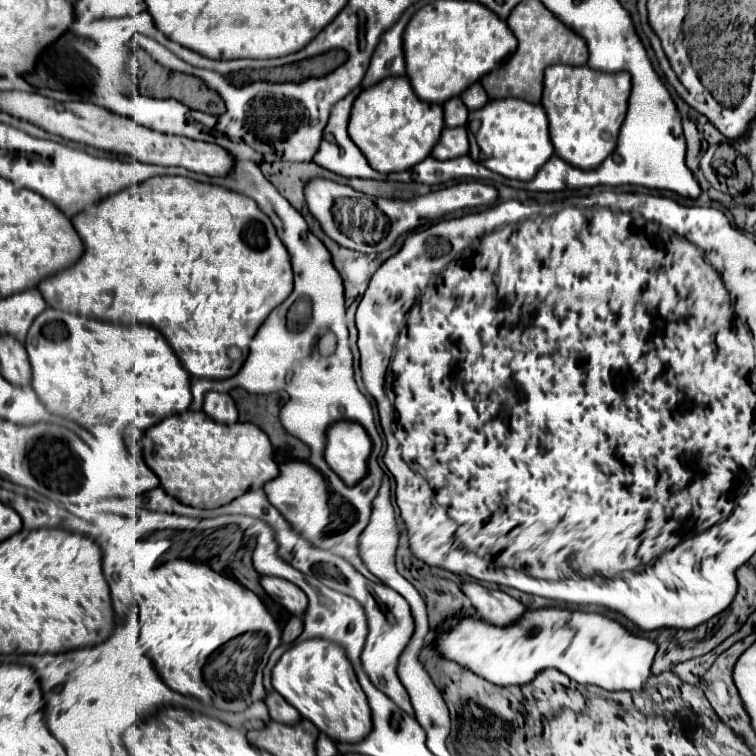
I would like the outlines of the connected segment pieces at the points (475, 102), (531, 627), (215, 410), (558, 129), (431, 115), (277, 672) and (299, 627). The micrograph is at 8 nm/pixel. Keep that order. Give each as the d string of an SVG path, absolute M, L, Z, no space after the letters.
M473 83L467 91L463 91L461 99L463 99L463 103L467 103L467 107L479 109L479 107L483 107L483 105L489 101L489 95L487 95L485 89L481 87L481 83Z
M557 607L531 609L531 615L523 615L523 619L515 623L515 627L495 627L483 619L463 619L463 615L459 615L443 627L435 643L447 655L447 659L457 661L459 665L475 671L477 675L495 685L523 685L529 683L539 671L553 667L577 683L597 685L605 691L641 689L641 685L651 675L651 665L657 653L655 641L633 635L623 625L601 613L583 613Z
M207 393L203 411L207 417L215 419L215 423L235 423L237 421L237 407L227 393Z
M551 65L545 69L543 107L549 117L555 153L579 169L597 169L615 149L619 127L627 113L631 93L629 73L601 73L587 65Z
M401 75L387 77L375 87L361 91L353 103L349 135L353 143L363 151L371 167L375 167L375 171L395 173L407 171L415 167L415 163L421 163L425 157L429 157L431 149L441 137L443 127L443 105L421 101L415 95L409 79Z
M323 639L295 643L273 669L273 689L293 705L301 717L309 719L319 731L337 743L359 743L371 729L371 709L345 651Z
M291 617L285 625L285 629L283 629L283 639L281 641L285 645L291 645L301 635L301 631L303 631L303 619L301 617Z

